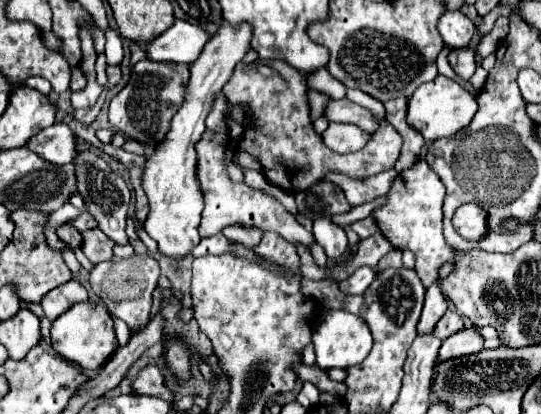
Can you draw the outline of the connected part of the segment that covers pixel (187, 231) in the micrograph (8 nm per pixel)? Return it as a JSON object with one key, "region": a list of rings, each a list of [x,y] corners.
{"region":[[[223,24],[221,30],[211,38],[211,42],[207,42],[201,56],[191,64],[191,78],[187,84],[185,100],[177,110],[177,114],[173,116],[171,128],[165,134],[165,140],[159,142],[153,154],[145,160],[141,186],[149,200],[149,214],[143,226],[147,234],[159,244],[159,250],[163,256],[171,256],[171,258],[185,256],[191,252],[195,244],[199,244],[197,226],[203,212],[203,192],[197,178],[195,144],[199,142],[205,130],[205,118],[211,112],[217,100],[217,94],[231,78],[237,62],[241,62],[241,58],[249,50],[247,46],[249,40],[251,40],[249,26],[231,28]]]}

